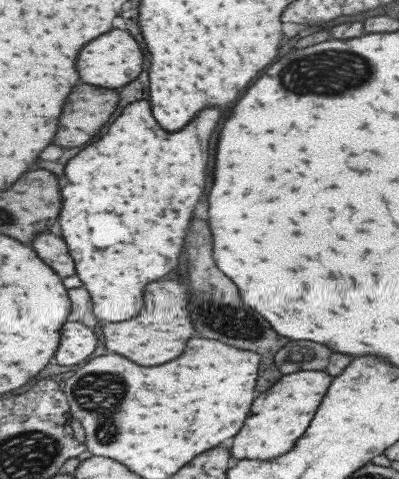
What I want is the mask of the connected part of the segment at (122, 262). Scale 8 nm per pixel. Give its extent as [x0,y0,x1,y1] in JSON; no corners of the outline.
[60,101,218,323]

